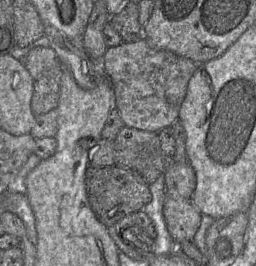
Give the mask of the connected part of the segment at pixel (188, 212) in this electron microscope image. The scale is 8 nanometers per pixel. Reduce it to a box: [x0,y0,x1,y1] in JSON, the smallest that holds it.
[163,194,202,243]

